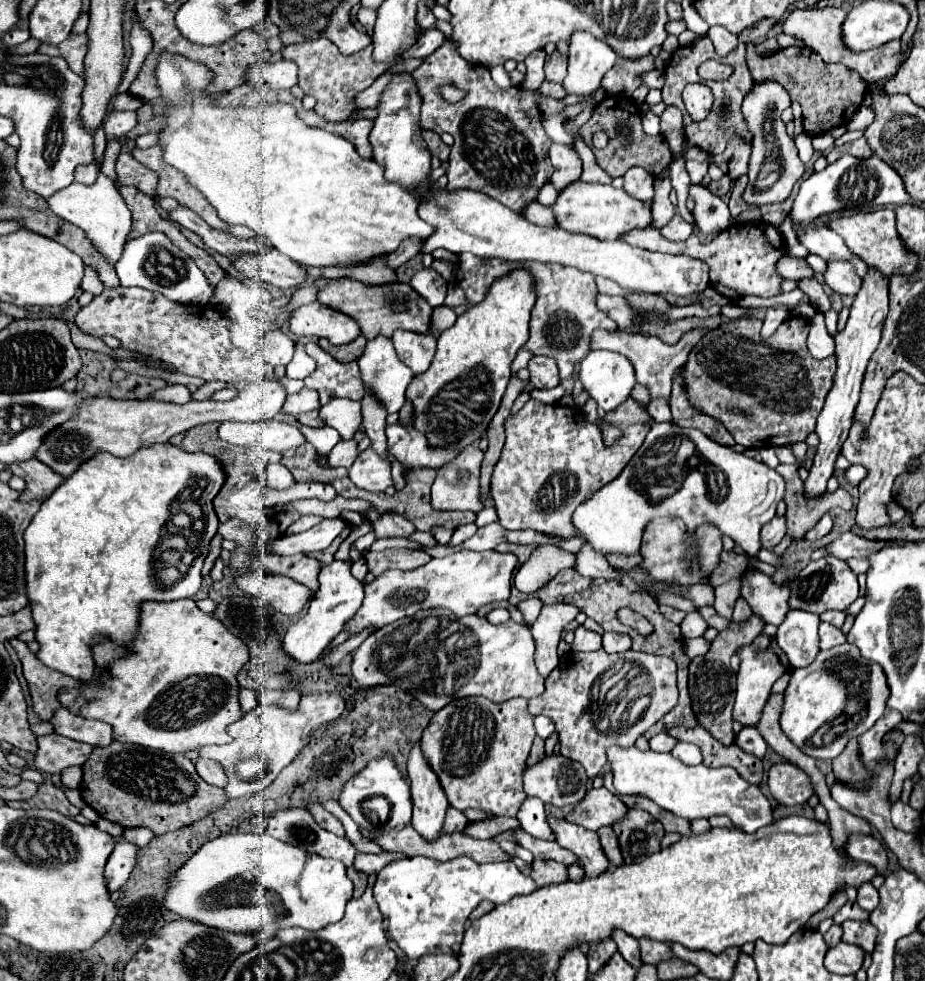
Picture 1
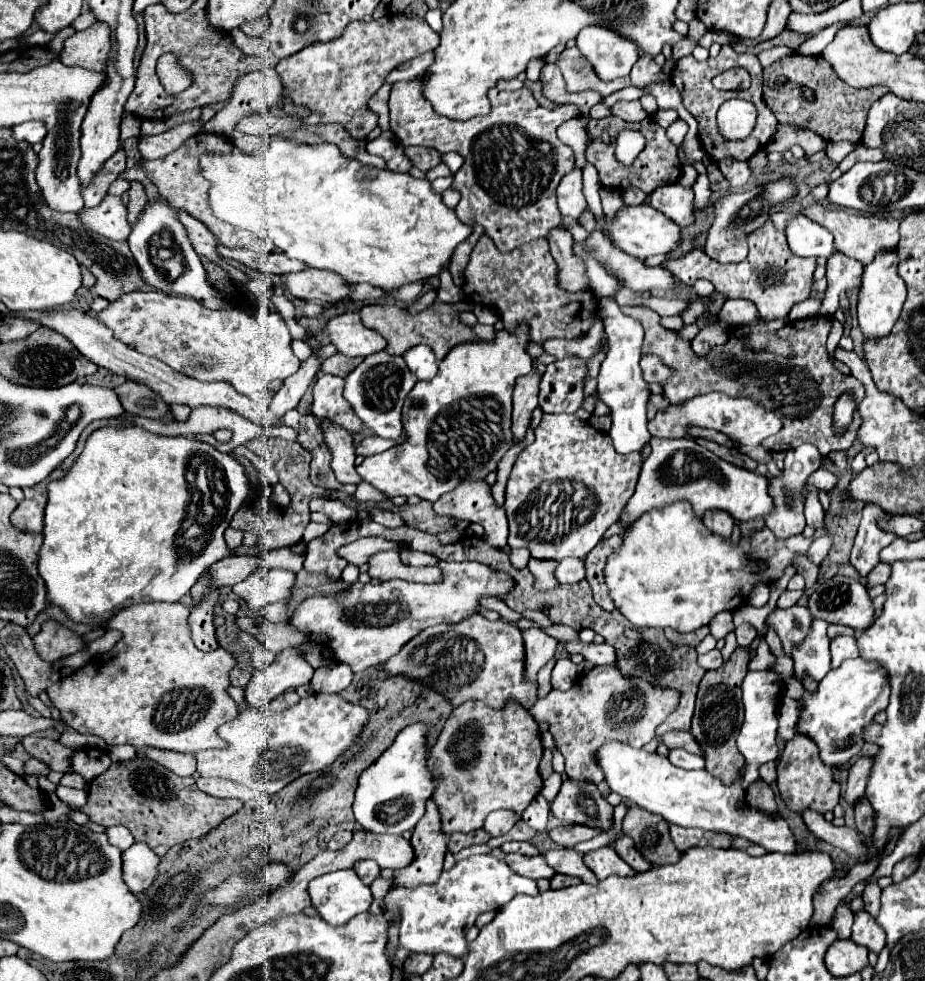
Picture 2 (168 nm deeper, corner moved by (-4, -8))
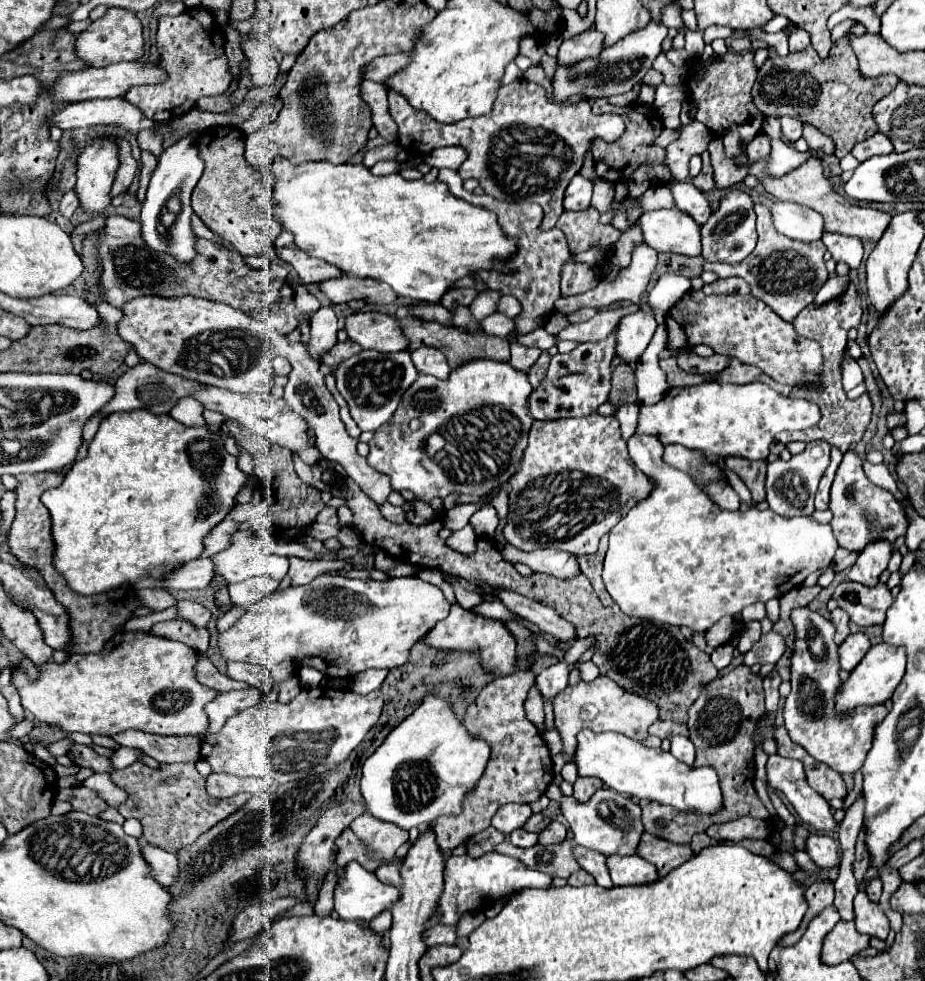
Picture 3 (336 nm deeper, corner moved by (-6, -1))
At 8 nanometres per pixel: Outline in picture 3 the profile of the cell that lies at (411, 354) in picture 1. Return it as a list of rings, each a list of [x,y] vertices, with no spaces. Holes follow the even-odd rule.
[[[423,346],[411,352],[413,364],[421,374],[431,374],[439,380],[447,380],[447,376],[451,374],[451,368],[447,364],[447,358],[443,356],[443,352],[439,352],[437,348],[431,346]]]

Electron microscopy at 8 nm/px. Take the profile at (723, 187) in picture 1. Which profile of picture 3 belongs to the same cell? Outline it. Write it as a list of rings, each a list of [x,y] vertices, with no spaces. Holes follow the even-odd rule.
[[[703,152],[701,158],[703,158],[703,168],[701,168],[701,172],[699,172],[695,178],[691,178],[691,182],[693,182],[701,192],[709,192],[709,190],[715,188],[715,182],[713,182],[713,168],[711,168],[711,160],[709,160],[709,152]]]

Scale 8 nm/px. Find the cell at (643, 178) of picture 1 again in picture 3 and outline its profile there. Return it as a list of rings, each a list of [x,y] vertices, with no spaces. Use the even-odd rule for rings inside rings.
[[[691,180],[671,184],[671,194],[675,198],[675,206],[679,210],[691,214],[697,224],[705,224],[707,218],[713,212],[711,204],[707,202],[707,198],[691,184]]]

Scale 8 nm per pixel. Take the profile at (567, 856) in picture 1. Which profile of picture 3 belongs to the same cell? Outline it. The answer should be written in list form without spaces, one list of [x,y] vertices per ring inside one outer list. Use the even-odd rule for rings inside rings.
[[[583,846],[575,848],[575,858],[581,864],[583,870],[587,870],[589,874],[595,876],[597,884],[603,888],[613,888],[615,884],[611,882],[611,876],[607,872],[607,856],[603,856],[601,852],[595,850],[587,850]]]

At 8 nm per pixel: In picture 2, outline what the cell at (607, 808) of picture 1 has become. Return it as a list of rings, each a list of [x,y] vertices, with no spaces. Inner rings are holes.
[[[559,825],[549,831],[549,837],[561,847],[573,847],[579,841],[589,841],[599,835],[599,827],[585,827],[585,825]]]

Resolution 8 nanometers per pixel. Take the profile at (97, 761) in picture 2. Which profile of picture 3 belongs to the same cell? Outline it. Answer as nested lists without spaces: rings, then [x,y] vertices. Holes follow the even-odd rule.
[[[117,748],[115,754],[111,756],[111,762],[115,768],[127,768],[137,760],[141,760],[141,750],[135,750],[135,748]]]

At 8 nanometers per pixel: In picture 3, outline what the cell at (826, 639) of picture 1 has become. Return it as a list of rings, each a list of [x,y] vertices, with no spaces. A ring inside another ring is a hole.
[[[851,634],[841,646],[839,646],[839,658],[841,658],[841,668],[851,672],[851,668],[855,668],[855,664],[859,664],[859,660],[863,660],[863,656],[867,654],[867,650],[871,648],[871,642],[865,634]]]

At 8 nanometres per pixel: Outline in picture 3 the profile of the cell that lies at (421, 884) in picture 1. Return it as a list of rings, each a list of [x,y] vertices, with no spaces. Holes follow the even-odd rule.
[[[485,854],[481,858],[465,856],[449,856],[445,866],[445,890],[439,900],[439,908],[433,916],[433,920],[439,920],[443,924],[457,924],[461,914],[469,910],[481,910],[485,904],[493,904],[501,900],[503,896],[509,896],[521,888],[549,888],[551,876],[527,868],[523,862],[505,856],[505,854]]]

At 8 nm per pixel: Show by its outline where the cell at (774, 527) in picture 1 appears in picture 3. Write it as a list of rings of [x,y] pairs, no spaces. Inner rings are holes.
[[[811,442],[805,452],[791,456],[791,460],[773,460],[767,464],[767,502],[773,512],[779,516],[811,516],[815,506],[813,498],[817,492],[817,484],[829,464],[829,444],[827,442]]]

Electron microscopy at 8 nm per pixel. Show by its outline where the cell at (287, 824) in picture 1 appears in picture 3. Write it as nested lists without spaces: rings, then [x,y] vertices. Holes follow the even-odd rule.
[[[385,864],[385,866],[381,866],[375,874],[377,874],[377,878],[383,880],[385,884],[393,884],[393,886],[399,886],[399,884],[401,884],[401,874],[399,874],[397,864]]]

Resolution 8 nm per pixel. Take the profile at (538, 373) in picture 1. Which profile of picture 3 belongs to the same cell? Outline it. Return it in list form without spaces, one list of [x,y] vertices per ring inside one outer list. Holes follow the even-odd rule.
[[[615,330],[599,342],[583,342],[569,354],[555,354],[547,376],[529,396],[529,412],[535,420],[579,418],[597,412],[611,392],[611,360],[615,358]]]

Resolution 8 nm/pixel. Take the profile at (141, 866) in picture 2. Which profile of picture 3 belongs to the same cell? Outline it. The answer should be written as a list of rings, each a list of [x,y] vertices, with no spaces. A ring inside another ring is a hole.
[[[143,842],[143,856],[149,862],[153,876],[159,884],[163,884],[165,888],[171,888],[171,884],[177,880],[179,868],[177,868],[177,858],[171,852],[165,852],[157,846],[151,846],[147,842]]]

